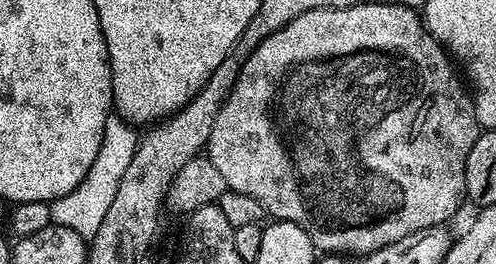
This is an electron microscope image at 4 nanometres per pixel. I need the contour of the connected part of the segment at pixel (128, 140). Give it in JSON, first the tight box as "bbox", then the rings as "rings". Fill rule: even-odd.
{"bbox":[51,113,139,239],"rings":[[[112,113],[106,121],[103,129],[102,144],[95,162],[91,165],[85,179],[78,188],[64,197],[51,202],[52,223],[79,233],[80,237],[91,239],[101,227],[106,219],[106,214],[110,211],[110,206],[114,203],[114,196],[118,193],[118,186],[122,183],[122,178],[126,175],[126,170],[130,167],[130,162],[137,150],[139,134],[137,130],[126,119],[119,114]]]}

